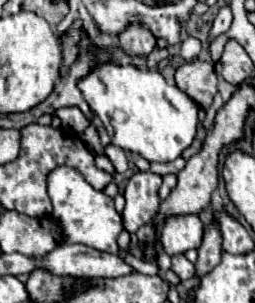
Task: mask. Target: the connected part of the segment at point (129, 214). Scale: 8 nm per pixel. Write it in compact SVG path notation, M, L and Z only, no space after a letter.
M136 172L124 190L126 208L122 212L124 228L134 234L142 224L148 224L158 212L160 196L158 188L162 186L162 176L148 172Z

